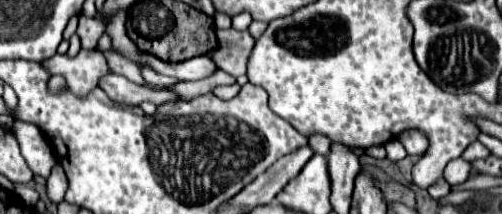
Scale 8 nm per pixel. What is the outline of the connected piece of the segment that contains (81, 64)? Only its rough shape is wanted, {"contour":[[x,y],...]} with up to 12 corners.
{"contour":[[103,53],[53,55],[43,61],[63,75],[73,95],[85,97],[109,73]]}

